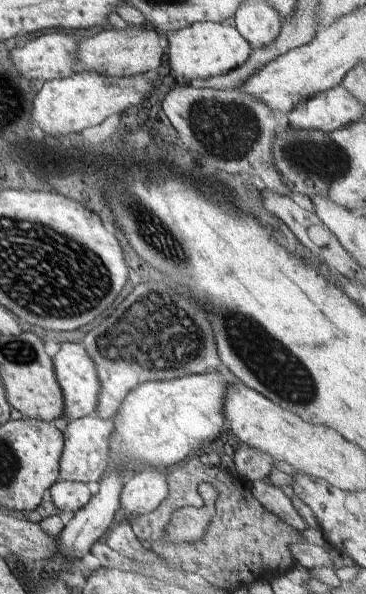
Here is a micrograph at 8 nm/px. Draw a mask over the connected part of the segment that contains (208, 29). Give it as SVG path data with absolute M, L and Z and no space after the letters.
M196 22L168 35L168 63L184 79L208 79L240 67L251 56L252 46L232 25L216 22Z

